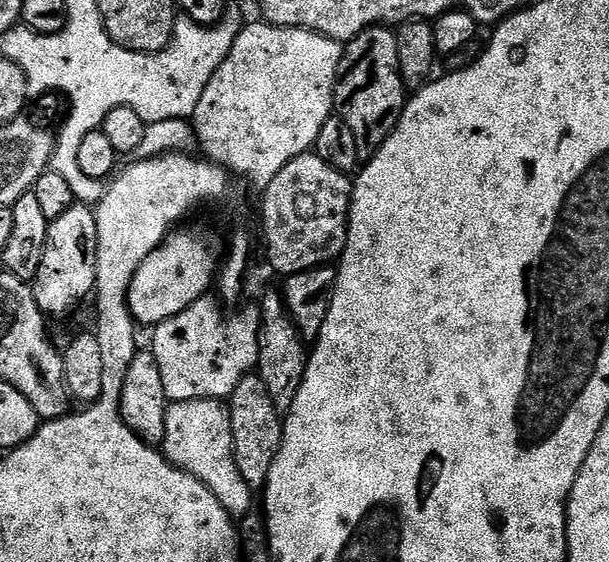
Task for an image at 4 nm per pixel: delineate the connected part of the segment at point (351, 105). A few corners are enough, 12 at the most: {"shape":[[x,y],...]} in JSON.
{"shape":[[369,27],[345,44],[333,110],[369,161],[408,88],[398,37]]}

